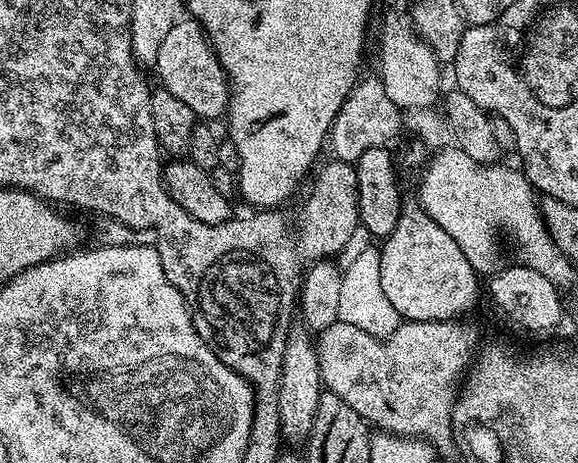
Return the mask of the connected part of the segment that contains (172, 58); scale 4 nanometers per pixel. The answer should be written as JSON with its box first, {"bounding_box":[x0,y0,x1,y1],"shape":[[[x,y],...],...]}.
{"bounding_box":[155,17,229,121],"shape":[[[192,17],[181,19],[159,45],[159,57],[155,72],[160,86],[167,93],[179,97],[196,113],[198,120],[217,121],[229,110],[229,79],[225,75],[219,57],[213,52],[209,38],[200,23]]]}

